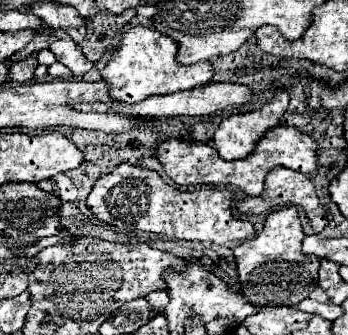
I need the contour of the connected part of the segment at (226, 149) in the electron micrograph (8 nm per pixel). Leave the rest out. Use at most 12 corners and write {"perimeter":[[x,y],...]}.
{"perimeter":[[276,92],[260,110],[220,122],[214,148],[222,160],[250,156],[280,126],[288,94]]}

